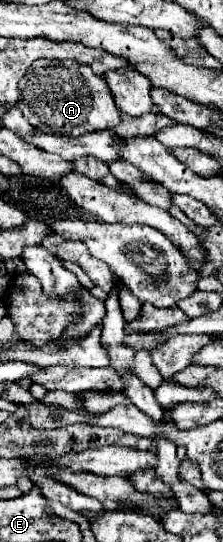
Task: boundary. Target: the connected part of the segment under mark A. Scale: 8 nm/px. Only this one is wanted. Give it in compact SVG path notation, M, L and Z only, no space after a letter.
M35 60L19 82L19 108L37 130L65 136L109 130L121 122L121 112L111 100L105 76L95 76L91 68L79 64L77 60Z

